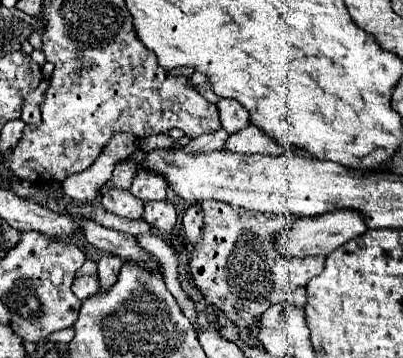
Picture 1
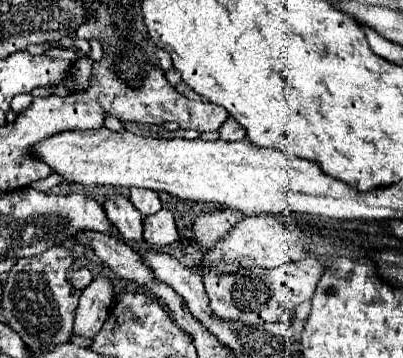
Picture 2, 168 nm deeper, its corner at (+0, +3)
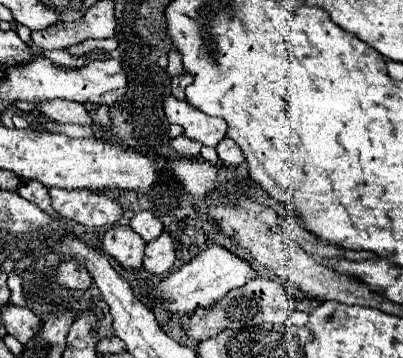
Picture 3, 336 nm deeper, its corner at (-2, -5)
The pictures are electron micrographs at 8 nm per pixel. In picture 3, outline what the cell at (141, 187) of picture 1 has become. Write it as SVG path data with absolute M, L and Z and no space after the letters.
M137 212L133 218L131 218L131 228L145 240L145 242L151 242L153 238L157 238L163 230L163 224L161 220L153 214L153 212Z

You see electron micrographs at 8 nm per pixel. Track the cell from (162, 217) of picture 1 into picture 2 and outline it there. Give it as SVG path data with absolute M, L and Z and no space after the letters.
M161 210L155 216L143 218L143 242L151 248L163 248L177 240L177 228L173 214L169 210Z

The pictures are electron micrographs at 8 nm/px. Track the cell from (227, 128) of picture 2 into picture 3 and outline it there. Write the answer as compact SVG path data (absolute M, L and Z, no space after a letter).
M225 138L217 144L217 154L219 154L219 160L227 166L239 166L245 162L241 148L237 148L237 144L231 138Z

